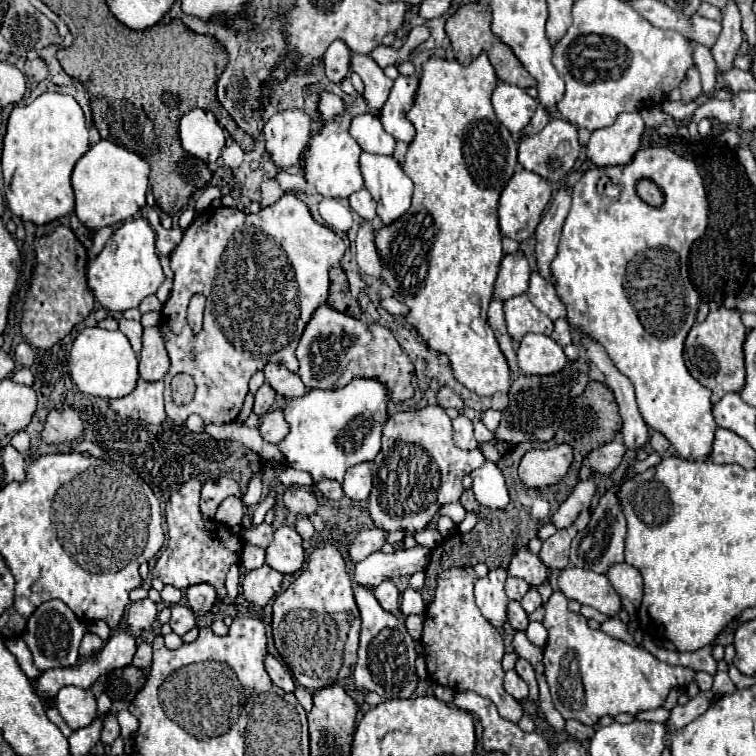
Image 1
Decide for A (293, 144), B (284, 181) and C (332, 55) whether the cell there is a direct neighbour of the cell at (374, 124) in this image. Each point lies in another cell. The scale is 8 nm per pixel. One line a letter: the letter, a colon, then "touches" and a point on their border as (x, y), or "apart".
A: apart
B: apart
C: apart

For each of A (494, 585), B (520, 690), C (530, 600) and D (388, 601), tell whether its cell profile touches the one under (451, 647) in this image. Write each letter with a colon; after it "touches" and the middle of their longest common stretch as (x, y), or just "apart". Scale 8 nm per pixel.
A: touches (482, 614)
B: touches (507, 691)
C: apart
D: apart

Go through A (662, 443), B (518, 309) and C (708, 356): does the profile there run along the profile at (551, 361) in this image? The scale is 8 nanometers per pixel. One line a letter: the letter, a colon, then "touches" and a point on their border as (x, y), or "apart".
A: apart
B: touches (534, 332)
C: apart

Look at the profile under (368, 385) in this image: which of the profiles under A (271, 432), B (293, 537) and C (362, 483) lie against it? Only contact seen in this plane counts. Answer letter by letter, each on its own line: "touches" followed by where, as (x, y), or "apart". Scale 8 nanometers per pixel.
A: touches (288, 425)
B: apart
C: touches (353, 465)

